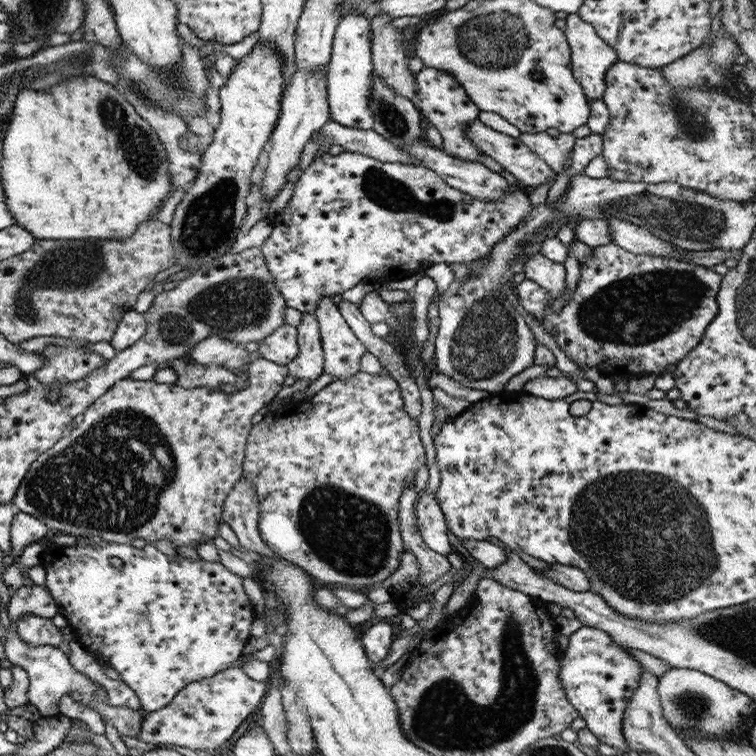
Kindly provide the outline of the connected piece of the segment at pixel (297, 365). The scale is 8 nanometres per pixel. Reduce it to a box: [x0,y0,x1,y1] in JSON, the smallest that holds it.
[286,312,323,380]

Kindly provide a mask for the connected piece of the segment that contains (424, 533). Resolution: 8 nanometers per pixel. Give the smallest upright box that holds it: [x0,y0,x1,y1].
[415,488,454,558]

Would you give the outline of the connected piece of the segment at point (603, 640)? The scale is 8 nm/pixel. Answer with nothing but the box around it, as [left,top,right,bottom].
[558,626,643,754]

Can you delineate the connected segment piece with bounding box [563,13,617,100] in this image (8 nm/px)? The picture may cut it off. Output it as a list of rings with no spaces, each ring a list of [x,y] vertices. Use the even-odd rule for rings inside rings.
[[[575,13],[567,15],[563,35],[567,40],[570,51],[570,64],[573,78],[581,86],[587,100],[601,99],[605,89],[605,72],[617,61],[615,52],[609,45],[605,44],[605,41],[597,36],[591,24],[581,20]]]

